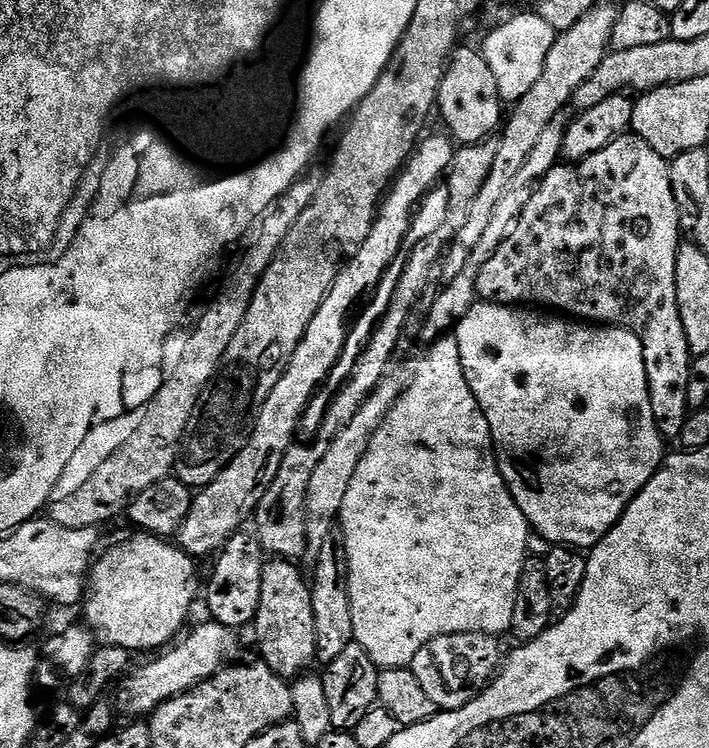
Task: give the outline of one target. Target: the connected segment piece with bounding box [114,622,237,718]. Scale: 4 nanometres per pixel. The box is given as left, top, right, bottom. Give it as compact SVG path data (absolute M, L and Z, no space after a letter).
M207 623L198 625L177 648L172 646L161 651L157 655L161 655L157 660L150 661L136 673L133 671L123 681L125 684L121 686L116 700L114 699L115 711L119 715L121 712L124 718L147 718L155 708L162 706L162 702L180 696L184 692L191 692L203 680L211 680L218 669L225 667L235 657L232 655L236 652L237 633L221 624Z

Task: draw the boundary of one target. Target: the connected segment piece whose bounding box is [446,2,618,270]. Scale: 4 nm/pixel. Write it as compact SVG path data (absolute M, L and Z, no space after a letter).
M601 2L597 8L590 10L590 14L574 22L570 30L559 33L554 46L550 46L550 54L546 54L548 64L542 70L542 78L534 82L530 94L516 101L514 107L507 113L502 126L504 137L496 140L494 166L490 166L490 174L486 174L486 182L482 182L482 190L478 190L474 206L470 206L466 223L462 226L462 230L458 230L454 243L447 249L446 256L447 259L452 259L453 269L459 270L474 250L474 246L478 246L483 232L488 227L490 217L494 215L494 206L498 206L498 198L502 198L502 193L518 175L518 170L522 170L530 150L534 150L538 138L542 138L542 130L546 130L546 126L550 126L550 122L554 122L561 115L560 111L564 107L567 109L571 105L572 96L578 90L578 86L582 86L582 82L586 82L586 78L590 78L590 74L594 74L594 70L602 66L604 57L610 51L617 11L617 5Z

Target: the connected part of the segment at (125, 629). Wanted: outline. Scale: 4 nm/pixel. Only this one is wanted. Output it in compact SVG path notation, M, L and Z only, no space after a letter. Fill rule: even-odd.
M141 530L136 534L109 552L99 553L82 601L87 627L105 645L122 646L129 654L169 645L187 620L198 594L193 557L167 539Z

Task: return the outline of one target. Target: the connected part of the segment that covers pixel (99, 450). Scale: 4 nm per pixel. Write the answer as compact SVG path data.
M301 178L291 184L271 211L259 221L260 233L256 241L249 246L240 265L229 274L212 305L197 318L196 325L185 332L177 331L167 341L162 365L164 381L152 400L133 412L131 409L123 416L92 425L82 446L74 450L74 458L70 458L62 478L58 478L54 486L52 499L46 505L51 520L71 528L101 526L119 512L120 515L127 513L135 496L154 486L154 482L165 480L175 469L194 406L199 402L204 387L212 381L212 375L220 369L226 346L230 346L230 338L234 338L238 326L242 326L242 318L246 318L246 310L250 310L262 274L266 274L270 262L274 262L286 234L290 234L290 226L298 222L298 214L302 214L314 198L317 181L308 179Z

